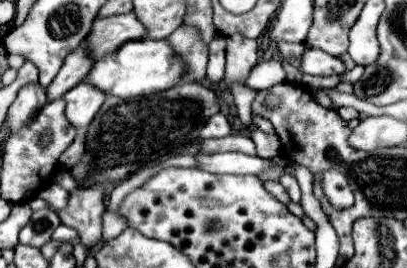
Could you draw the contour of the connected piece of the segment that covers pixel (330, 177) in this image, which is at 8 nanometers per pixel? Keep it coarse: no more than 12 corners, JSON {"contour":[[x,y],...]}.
{"contour":[[323,171],[321,183],[335,209],[355,203],[341,171]]}

